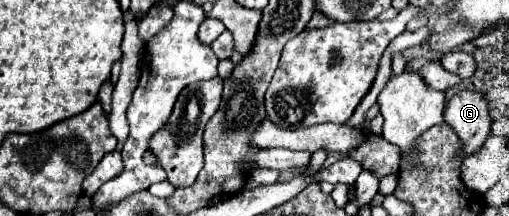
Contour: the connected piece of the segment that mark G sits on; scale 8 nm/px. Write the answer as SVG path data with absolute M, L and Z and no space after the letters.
M474 90L454 94L446 104L446 124L460 136L466 156L478 152L490 136L490 100L486 100L482 92Z

